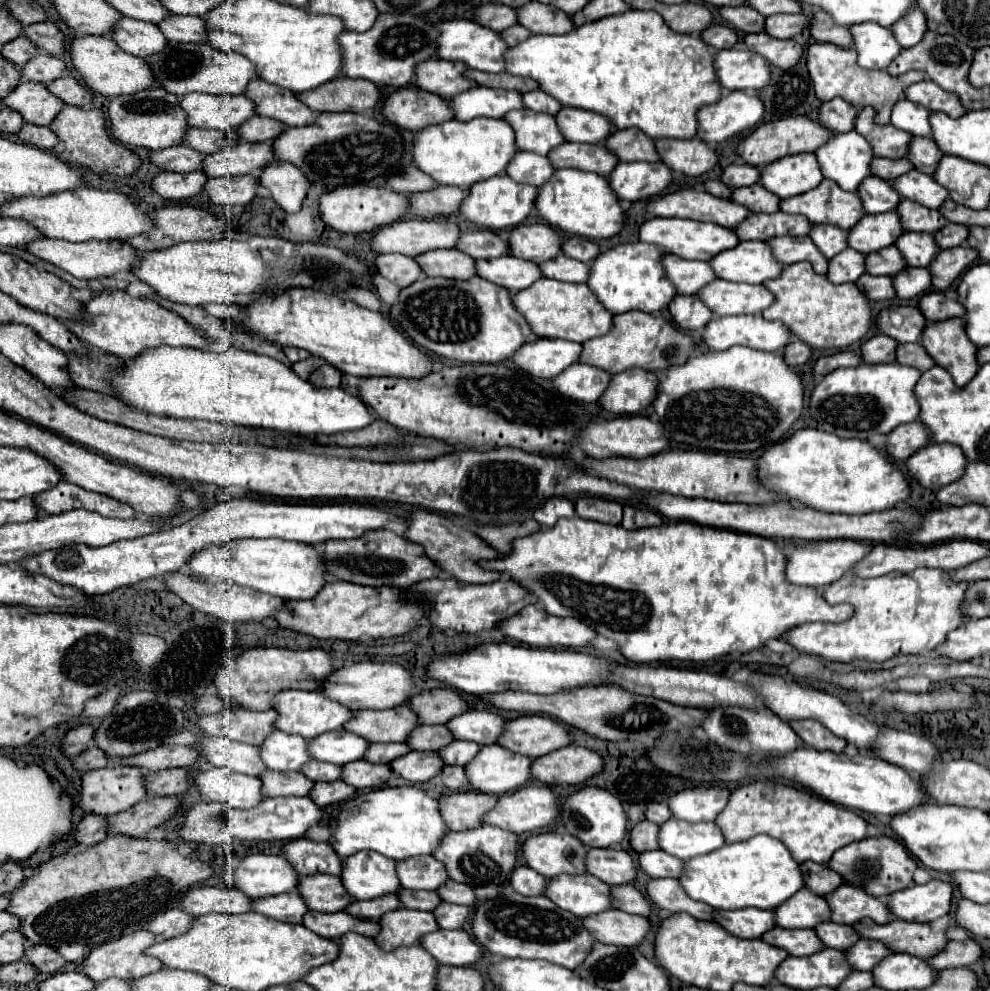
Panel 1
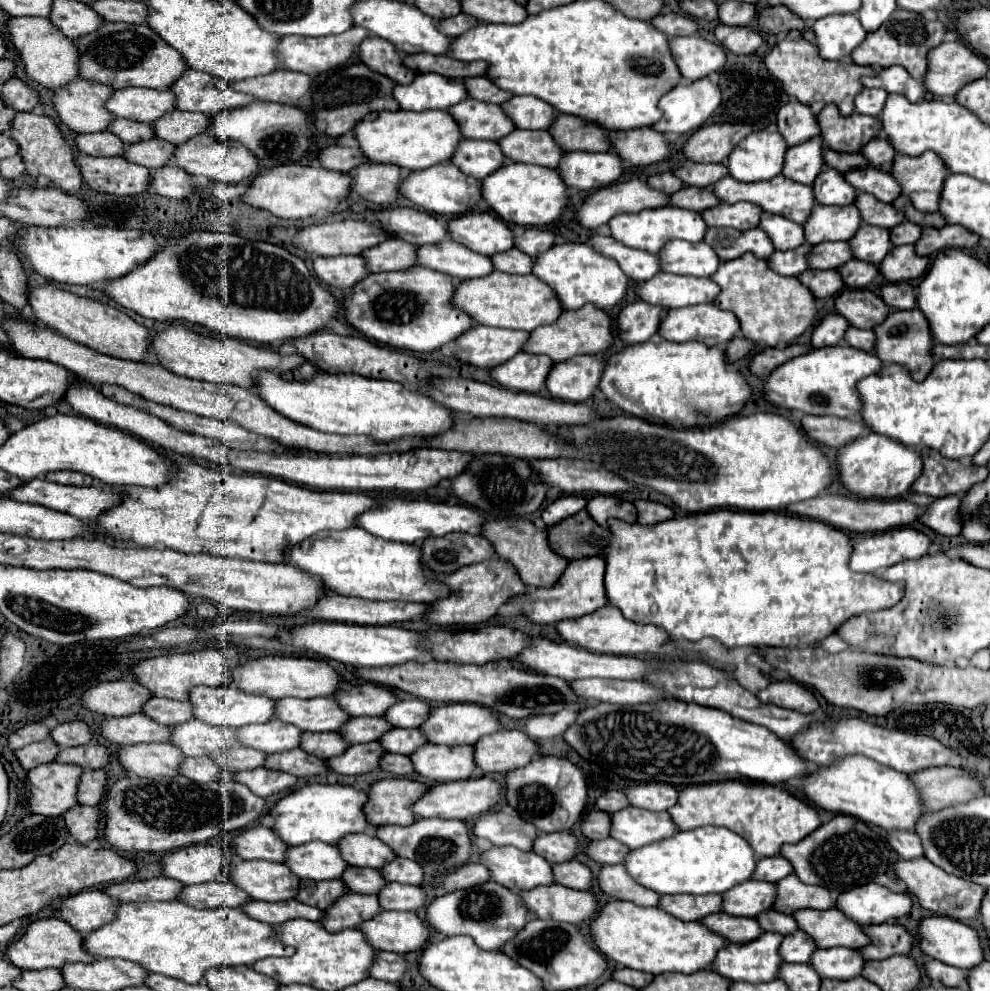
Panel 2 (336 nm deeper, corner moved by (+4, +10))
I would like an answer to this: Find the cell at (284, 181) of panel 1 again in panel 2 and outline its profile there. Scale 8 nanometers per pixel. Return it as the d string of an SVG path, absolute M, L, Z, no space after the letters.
M209 132L193 136L191 140L187 140L183 144L177 144L169 162L183 168L187 174L193 174L193 176L201 174L209 180L219 180L219 182L229 182L229 184L239 184L243 180L253 180L253 176L259 172L259 162L249 150L245 150L241 144L235 144L235 142L225 144Z

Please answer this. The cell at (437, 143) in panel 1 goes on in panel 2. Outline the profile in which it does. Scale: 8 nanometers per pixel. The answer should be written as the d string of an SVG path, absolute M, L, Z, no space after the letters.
M445 110L371 112L355 124L353 134L369 162L395 164L405 170L421 170L447 162L461 142L461 132L457 132L457 124L453 124L453 118Z

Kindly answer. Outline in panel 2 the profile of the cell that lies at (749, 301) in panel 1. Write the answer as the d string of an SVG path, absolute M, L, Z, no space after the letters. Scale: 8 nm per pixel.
M657 272L651 280L637 284L635 294L639 296L639 300L655 306L683 308L713 302L719 294L719 286L711 278L693 278Z

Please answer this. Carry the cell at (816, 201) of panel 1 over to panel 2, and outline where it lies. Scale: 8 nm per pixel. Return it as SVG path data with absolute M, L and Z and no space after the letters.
M725 176L723 180L717 180L717 184L713 184L713 194L717 198L721 198L721 202L727 202L727 204L735 204L735 202L757 204L759 208L785 216L787 220L797 222L797 224L805 224L805 220L809 218L809 212L815 204L811 186L797 184L795 180L789 180L785 176L775 176L771 180L759 180L759 182L739 182L739 180L733 180L731 176Z

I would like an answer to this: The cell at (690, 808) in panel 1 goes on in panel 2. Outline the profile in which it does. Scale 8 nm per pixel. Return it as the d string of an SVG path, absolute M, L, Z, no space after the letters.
M633 784L623 790L629 804L645 810L669 810L677 802L677 790L671 784Z

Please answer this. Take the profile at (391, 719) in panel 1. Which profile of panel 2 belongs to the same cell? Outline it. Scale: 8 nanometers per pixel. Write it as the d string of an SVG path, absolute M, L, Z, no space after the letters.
M279 698L273 718L297 726L303 732L333 732L349 718L333 698Z

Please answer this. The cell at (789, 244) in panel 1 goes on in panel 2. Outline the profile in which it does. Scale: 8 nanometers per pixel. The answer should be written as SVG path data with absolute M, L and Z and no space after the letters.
M709 228L703 242L709 244L723 262L739 258L745 252L751 252L757 258L765 258L769 256L769 252L775 250L765 232L761 232L761 228L745 232L733 228Z

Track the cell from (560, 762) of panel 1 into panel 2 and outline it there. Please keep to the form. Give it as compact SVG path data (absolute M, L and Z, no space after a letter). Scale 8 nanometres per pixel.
M501 730L481 736L473 744L475 766L485 774L509 772L513 768L525 766L533 756L537 756L537 744L519 730Z

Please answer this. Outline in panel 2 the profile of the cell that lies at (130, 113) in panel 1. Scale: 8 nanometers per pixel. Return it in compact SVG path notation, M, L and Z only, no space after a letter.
M73 80L53 94L53 108L59 116L59 120L69 130L79 132L79 134L81 132L99 132L99 130L105 130L105 124L109 124L109 120L113 120L113 116L109 116L109 112L105 112L105 108L101 108L101 102L105 102L105 96L111 90L113 88L105 88L105 84L85 84L83 80Z

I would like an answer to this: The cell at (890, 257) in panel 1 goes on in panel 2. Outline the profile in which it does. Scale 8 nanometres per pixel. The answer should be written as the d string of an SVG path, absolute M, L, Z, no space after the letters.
M821 242L821 244L815 244L811 248L807 264L809 264L809 268L815 268L815 270L833 270L851 258L853 256L851 256L849 244L845 244L845 242Z

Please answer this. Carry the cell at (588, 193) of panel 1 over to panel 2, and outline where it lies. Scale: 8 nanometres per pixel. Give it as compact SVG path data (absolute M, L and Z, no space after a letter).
M507 162L501 170L481 180L481 198L489 204L495 214L507 224L519 226L545 226L561 216L567 206L565 184L553 168Z

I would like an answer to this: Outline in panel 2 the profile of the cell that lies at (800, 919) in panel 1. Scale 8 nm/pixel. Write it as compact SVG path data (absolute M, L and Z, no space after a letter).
M745 880L745 884L737 884L729 892L723 894L721 910L731 916L747 916L755 918L763 910L771 910L775 896L775 886L769 882Z

